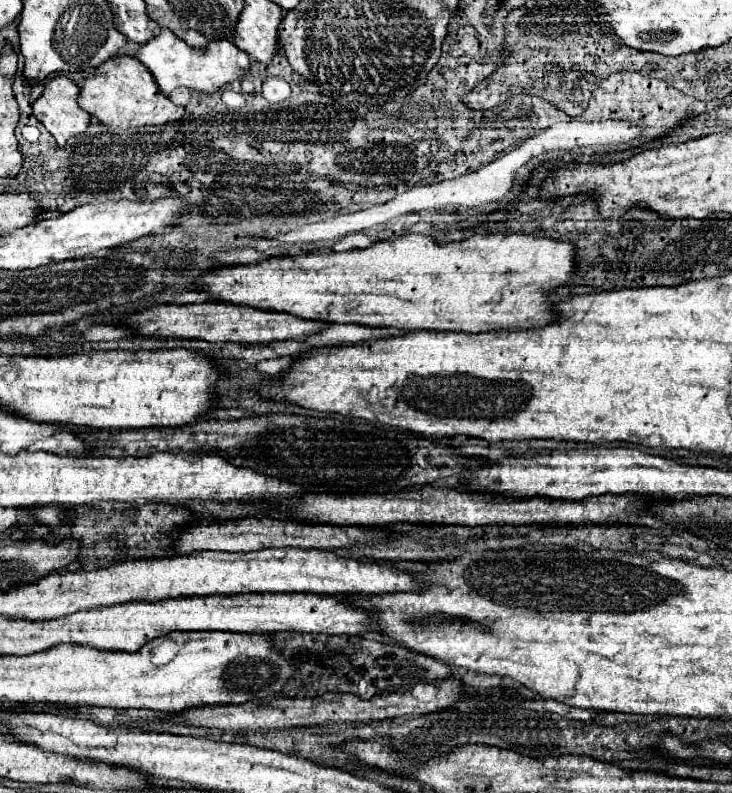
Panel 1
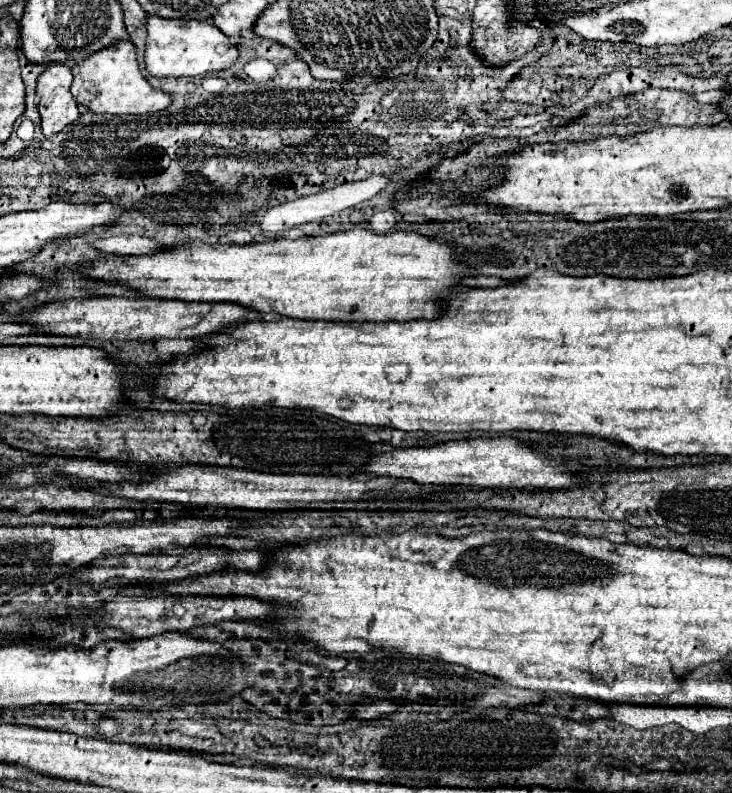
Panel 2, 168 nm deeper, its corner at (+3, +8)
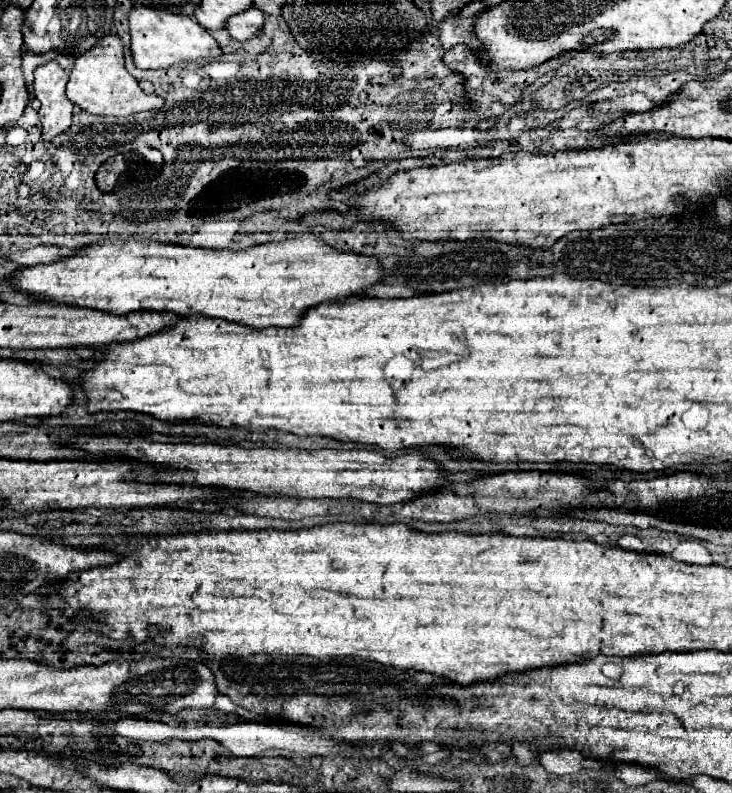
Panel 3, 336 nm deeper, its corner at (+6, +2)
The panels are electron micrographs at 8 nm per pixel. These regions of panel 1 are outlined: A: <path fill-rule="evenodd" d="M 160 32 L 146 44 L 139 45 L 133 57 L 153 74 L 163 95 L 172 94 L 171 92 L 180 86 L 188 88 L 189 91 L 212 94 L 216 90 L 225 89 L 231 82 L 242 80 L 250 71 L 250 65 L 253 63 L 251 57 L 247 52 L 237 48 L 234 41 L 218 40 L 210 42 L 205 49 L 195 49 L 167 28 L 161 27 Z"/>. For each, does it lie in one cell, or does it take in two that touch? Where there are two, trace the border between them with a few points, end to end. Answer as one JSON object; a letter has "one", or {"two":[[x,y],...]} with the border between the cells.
{"A":"one"}

